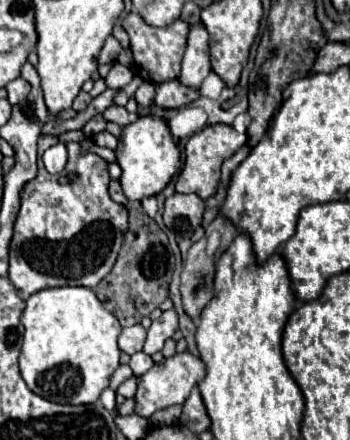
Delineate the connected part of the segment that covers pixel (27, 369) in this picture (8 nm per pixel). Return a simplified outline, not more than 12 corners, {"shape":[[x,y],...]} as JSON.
{"shape":[[84,286],[26,300],[20,374],[56,404],[94,404],[120,322]]}

